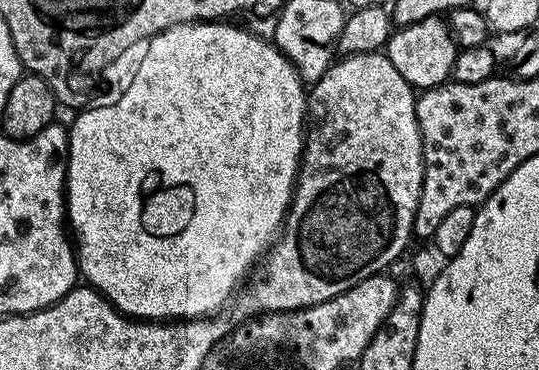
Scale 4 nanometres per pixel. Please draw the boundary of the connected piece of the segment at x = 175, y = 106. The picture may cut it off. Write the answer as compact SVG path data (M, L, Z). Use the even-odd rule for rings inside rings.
M226 20L186 22L183 26L173 26L154 35L149 39L148 56L141 61L128 92L114 104L114 110L98 107L98 114L92 114L90 118L90 127L68 130L70 143L74 146L74 166L66 168L66 220L76 247L78 272L114 305L115 310L128 318L189 320L217 314L235 297L256 263L273 246L286 221L286 213L290 211L302 160L304 127L308 122L308 90L298 69L282 55L273 41L230 24Z

